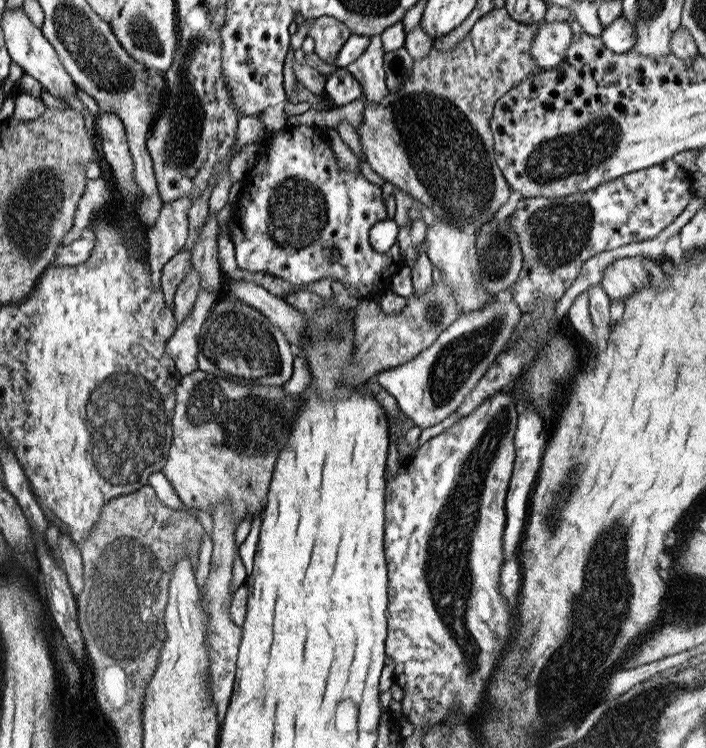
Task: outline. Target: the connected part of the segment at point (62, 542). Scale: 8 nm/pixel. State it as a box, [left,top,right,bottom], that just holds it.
[58,532,84,599]

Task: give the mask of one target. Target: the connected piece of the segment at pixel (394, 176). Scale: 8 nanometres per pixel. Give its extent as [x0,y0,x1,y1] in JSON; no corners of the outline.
[356,6,542,233]

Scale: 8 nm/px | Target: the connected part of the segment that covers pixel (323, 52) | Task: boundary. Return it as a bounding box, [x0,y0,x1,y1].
[309,16,352,64]

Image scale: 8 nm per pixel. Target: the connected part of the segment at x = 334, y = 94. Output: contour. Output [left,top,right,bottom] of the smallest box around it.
[325,67,363,107]

